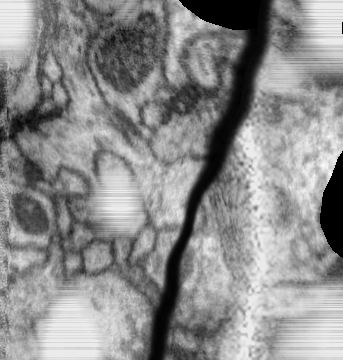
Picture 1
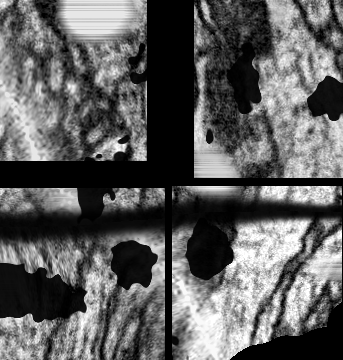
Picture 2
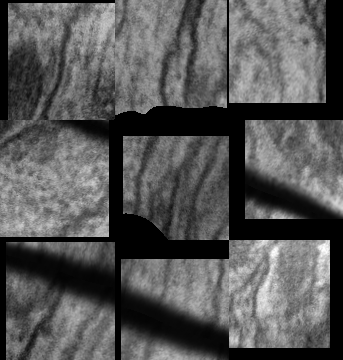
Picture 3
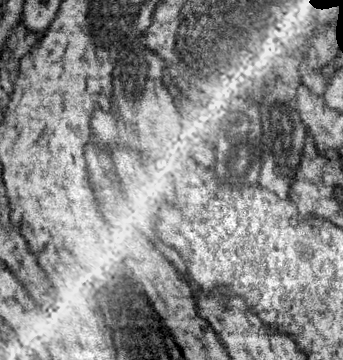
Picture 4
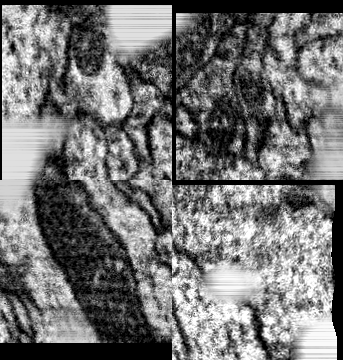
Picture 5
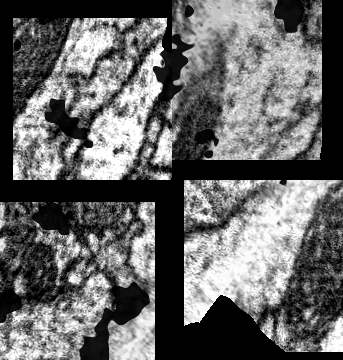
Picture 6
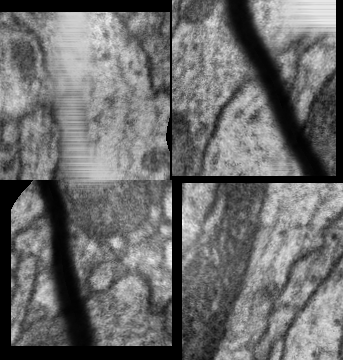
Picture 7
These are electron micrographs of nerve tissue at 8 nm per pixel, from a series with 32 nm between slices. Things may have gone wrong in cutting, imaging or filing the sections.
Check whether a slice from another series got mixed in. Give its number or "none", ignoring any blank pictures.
1

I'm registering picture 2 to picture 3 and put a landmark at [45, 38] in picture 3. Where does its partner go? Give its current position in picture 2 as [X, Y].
[28, 356]

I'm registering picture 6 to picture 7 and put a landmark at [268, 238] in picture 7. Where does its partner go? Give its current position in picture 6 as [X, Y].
[81, 30]

